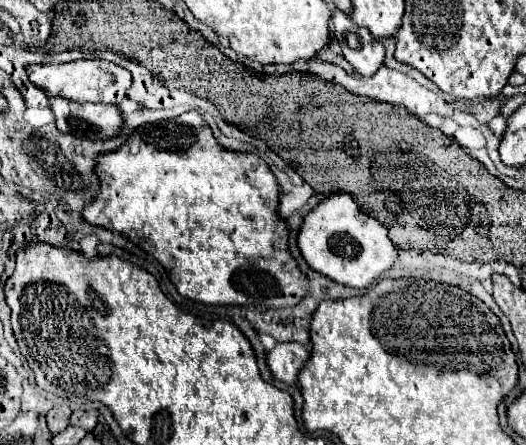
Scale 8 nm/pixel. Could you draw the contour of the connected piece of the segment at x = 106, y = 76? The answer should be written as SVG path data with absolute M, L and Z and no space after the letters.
M94 59L94 61L70 61L62 65L30 65L28 69L30 81L42 89L48 97L66 97L70 101L82 103L110 103L120 105L126 99L126 91L130 89L130 71L114 65L112 61Z

